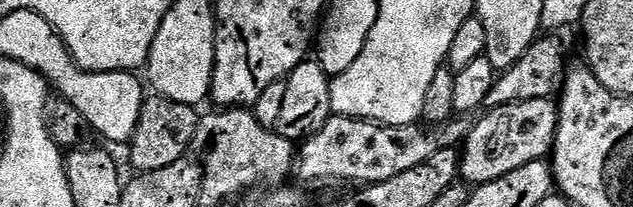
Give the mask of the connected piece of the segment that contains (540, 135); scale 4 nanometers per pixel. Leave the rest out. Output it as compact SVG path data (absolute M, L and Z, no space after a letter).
M527 99L518 105L504 105L498 109L488 110L482 121L478 120L463 143L461 154L462 182L476 187L486 185L495 179L503 179L503 175L511 175L511 171L519 171L519 167L527 167L527 163L546 160L553 152L553 140L557 134L557 101L543 99Z

